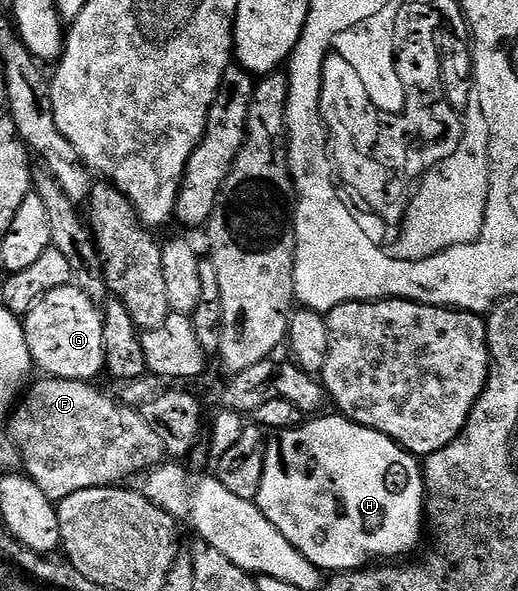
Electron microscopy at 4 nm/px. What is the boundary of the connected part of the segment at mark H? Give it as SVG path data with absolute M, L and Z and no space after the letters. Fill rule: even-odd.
M338 413L332 415L324 414L322 417L315 417L302 425L289 430L278 432L275 439L266 444L265 465L261 477L261 489L259 490L258 505L273 521L277 530L289 540L303 556L310 561L314 567L318 567L323 573L342 573L344 571L357 571L374 564L376 561L391 561L394 555L407 555L419 543L419 534L425 531L425 492L423 489L423 472L421 463L411 452L403 450L398 443L389 437L385 437L380 431L374 431L368 427L362 427L357 422L344 419Z

